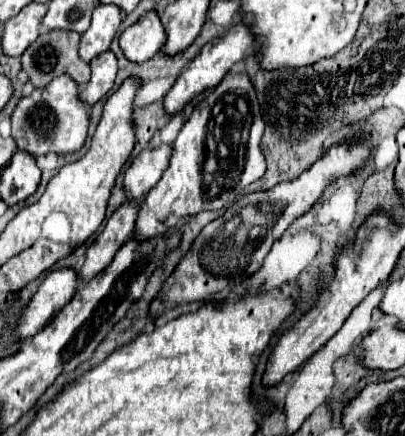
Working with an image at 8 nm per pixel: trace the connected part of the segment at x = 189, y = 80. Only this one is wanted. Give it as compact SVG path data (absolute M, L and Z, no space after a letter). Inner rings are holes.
M243 22L235 24L229 30L229 34L217 36L215 40L205 44L203 50L193 58L193 62L179 74L179 78L173 84L173 88L167 92L167 96L165 96L165 110L169 114L181 112L185 108L185 104L191 102L199 92L203 92L207 88L215 88L223 80L223 76L231 70L231 66L237 64L237 62L243 62L245 56L249 52L253 52L253 50L255 50L255 38L251 38L251 30L247 30L247 26L243 26Z

